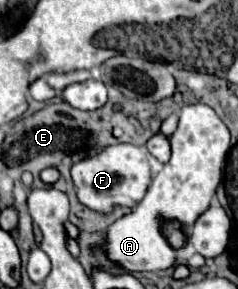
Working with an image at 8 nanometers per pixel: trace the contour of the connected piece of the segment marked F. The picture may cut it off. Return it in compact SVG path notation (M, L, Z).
M109 145L107 149L99 151L97 155L85 157L83 161L75 163L71 167L71 177L73 177L73 185L77 191L79 203L91 211L107 215L117 205L125 205L129 209L137 207L137 203L143 199L143 195L147 191L151 171L149 171L149 163L139 147Z

